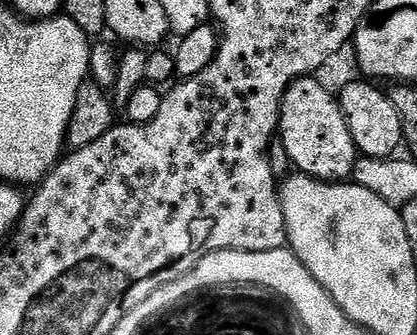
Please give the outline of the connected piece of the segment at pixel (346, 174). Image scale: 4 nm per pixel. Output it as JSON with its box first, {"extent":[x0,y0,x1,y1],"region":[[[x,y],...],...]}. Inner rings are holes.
{"extent":[277,76,357,183],"region":[[[314,76],[293,82],[285,91],[279,108],[277,135],[284,141],[292,166],[298,172],[316,177],[319,181],[343,183],[352,176],[357,160],[353,135],[341,115],[341,107],[334,92],[330,93]]]}

